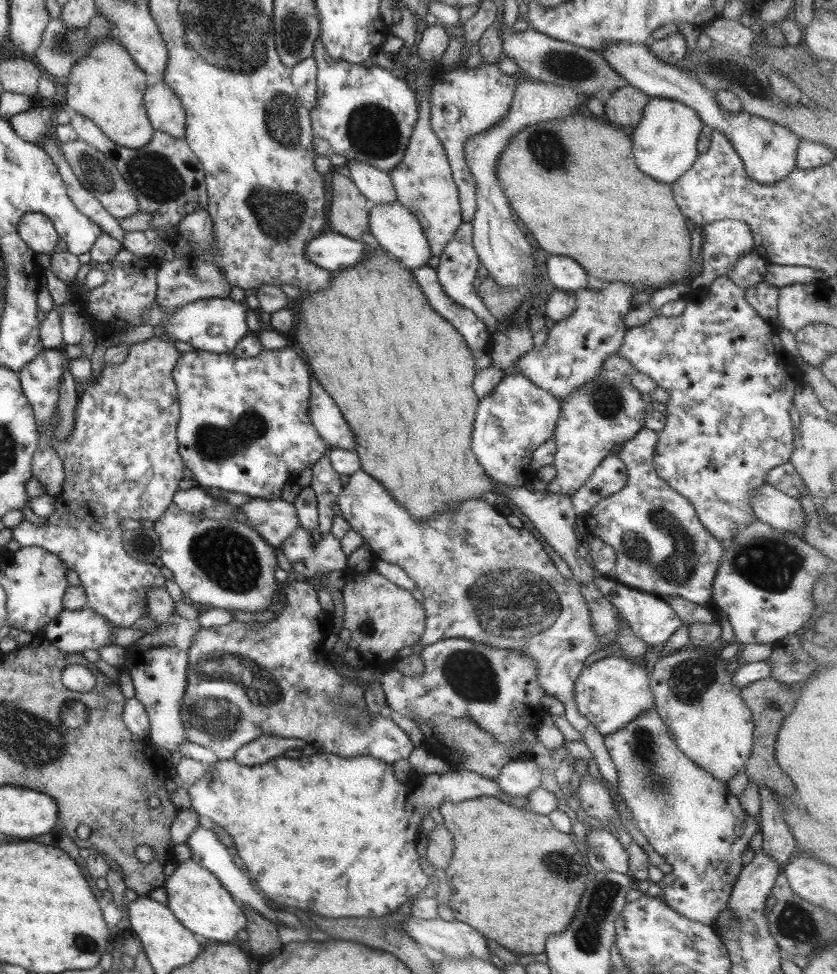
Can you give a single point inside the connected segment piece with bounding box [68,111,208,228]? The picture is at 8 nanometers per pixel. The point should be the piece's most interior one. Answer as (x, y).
(167, 180)

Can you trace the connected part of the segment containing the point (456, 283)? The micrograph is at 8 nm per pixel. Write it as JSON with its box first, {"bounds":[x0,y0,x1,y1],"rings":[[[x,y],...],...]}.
{"bounds":[435,222,498,332],"rings":[[[462,222],[459,228],[454,232],[453,238],[447,242],[439,256],[439,264],[435,268],[436,277],[443,292],[453,300],[453,302],[456,302],[463,308],[469,309],[479,320],[483,321],[488,331],[493,332],[497,326],[498,320],[491,316],[491,313],[485,308],[483,301],[479,298],[478,289],[473,287],[475,273],[477,272],[479,263],[477,254],[475,254],[472,245],[471,223]]]}

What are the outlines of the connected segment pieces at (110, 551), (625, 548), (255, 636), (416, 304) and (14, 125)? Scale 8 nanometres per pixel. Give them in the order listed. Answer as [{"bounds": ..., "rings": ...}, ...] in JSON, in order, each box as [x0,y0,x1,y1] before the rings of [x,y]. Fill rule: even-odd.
[{"bounds":[11,334,184,628],"rings":[[[163,334],[161,337],[150,337],[142,342],[134,343],[127,346],[127,354],[122,363],[105,364],[97,377],[97,381],[91,385],[91,379],[88,381],[87,386],[83,386],[78,389],[79,395],[75,400],[74,414],[74,429],[72,434],[68,434],[64,440],[56,440],[54,438],[54,428],[58,421],[58,412],[55,408],[54,414],[49,420],[46,420],[44,424],[48,424],[46,435],[49,437],[49,442],[53,444],[55,452],[59,455],[63,463],[64,479],[60,490],[60,493],[55,496],[56,498],[56,509],[55,512],[44,518],[46,520],[45,525],[35,527],[29,523],[29,521],[22,520],[17,526],[12,528],[11,538],[23,546],[36,546],[47,550],[48,553],[54,554],[59,560],[66,566],[68,570],[72,570],[77,574],[80,580],[80,585],[83,587],[84,593],[86,594],[87,608],[91,609],[93,613],[103,617],[103,619],[109,622],[113,627],[131,628],[132,626],[139,626],[138,622],[141,622],[141,612],[145,608],[146,602],[148,601],[148,588],[149,587],[163,587],[165,577],[159,573],[158,567],[145,563],[144,559],[133,558],[129,555],[124,543],[125,532],[119,526],[119,522],[124,518],[131,518],[131,520],[157,520],[163,511],[172,503],[173,493],[177,489],[177,484],[183,478],[181,472],[183,472],[184,464],[178,453],[178,442],[176,441],[176,426],[179,420],[180,410],[179,404],[176,401],[176,386],[172,377],[173,367],[175,366],[176,360],[179,358],[180,352],[175,348],[175,339],[173,337]]]},{"bounds":[581,426,724,606],"rings":[[[642,426],[633,438],[619,445],[615,455],[625,466],[625,484],[619,492],[598,500],[582,514],[581,521],[586,525],[588,534],[594,534],[614,550],[615,564],[609,575],[613,580],[660,598],[679,596],[692,604],[706,606],[711,601],[713,579],[724,555],[724,544],[713,538],[698,521],[691,503],[655,472],[653,455],[656,440],[656,432]]]},{"bounds":[180,579,415,765],"rings":[[[289,579],[287,587],[281,591],[283,597],[283,608],[281,612],[276,612],[275,618],[270,622],[267,622],[261,629],[249,628],[245,626],[245,623],[235,622],[231,620],[228,624],[221,627],[203,629],[199,626],[199,629],[195,631],[191,646],[188,648],[188,666],[187,666],[187,686],[185,696],[181,701],[180,708],[180,721],[184,726],[185,740],[194,742],[201,746],[201,748],[208,748],[216,755],[217,760],[225,760],[232,758],[235,750],[242,747],[248,742],[255,741],[257,738],[263,735],[271,735],[280,738],[287,739],[299,739],[305,741],[306,744],[312,745],[318,752],[331,753],[341,758],[358,757],[358,756],[370,756],[378,758],[384,763],[390,765],[396,760],[403,760],[409,756],[411,750],[415,747],[409,738],[405,735],[405,732],[401,728],[397,727],[390,717],[381,717],[378,714],[369,712],[363,700],[364,685],[361,685],[356,679],[350,679],[343,675],[339,675],[331,664],[331,660],[328,656],[328,652],[324,647],[324,640],[332,632],[332,616],[328,612],[321,610],[321,606],[317,600],[316,591],[305,581],[296,581]],[[353,707],[359,709],[366,720],[362,722],[350,722],[346,712]]]},{"bounds":[293,234,495,521],"rings":[[[369,234],[362,239],[363,243],[369,245],[369,250],[365,258],[351,266],[341,270],[335,278],[331,278],[329,286],[325,290],[318,290],[309,293],[307,298],[303,297],[299,304],[297,314],[297,326],[293,340],[305,354],[306,364],[312,376],[321,388],[327,393],[329,398],[333,398],[335,407],[340,410],[344,421],[351,427],[353,438],[356,440],[354,451],[360,460],[360,469],[374,478],[385,490],[392,494],[394,499],[412,516],[413,520],[426,521],[427,516],[435,510],[443,510],[443,506],[449,506],[451,502],[463,502],[469,499],[481,499],[481,494],[495,491],[491,479],[486,476],[483,468],[479,466],[475,455],[471,450],[471,433],[476,415],[478,399],[472,389],[472,380],[475,376],[474,354],[467,348],[463,337],[444,319],[439,316],[427,302],[423,291],[414,281],[411,271],[406,271],[399,266],[398,262],[390,258],[382,248],[373,240],[369,239]]]},{"bounds":[8,106,53,144],"rings":[[[34,106],[14,114],[8,122],[15,135],[29,143],[37,144],[47,132],[51,133],[53,130],[49,111]]]}]

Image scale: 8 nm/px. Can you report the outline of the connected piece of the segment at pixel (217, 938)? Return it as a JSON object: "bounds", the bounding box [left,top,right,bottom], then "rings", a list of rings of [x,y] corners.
{"bounds":[163,859,246,943],"rings":[[[191,859],[176,865],[173,874],[165,879],[163,888],[167,897],[167,908],[187,930],[199,939],[209,942],[235,943],[236,934],[246,927],[246,918],[235,899],[208,870]]]}

